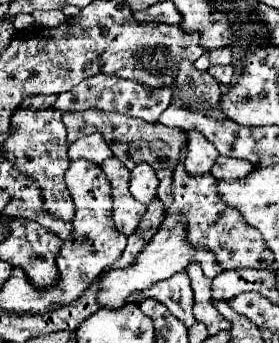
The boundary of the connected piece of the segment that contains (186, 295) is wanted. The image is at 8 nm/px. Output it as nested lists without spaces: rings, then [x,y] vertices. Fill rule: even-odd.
[[[176,273],[166,281],[158,281],[144,293],[136,293],[136,295],[128,297],[128,301],[140,303],[148,297],[166,305],[170,309],[170,313],[174,317],[178,317],[186,327],[192,327],[196,323],[196,319],[192,315],[192,287],[190,287],[190,279],[186,273]]]

